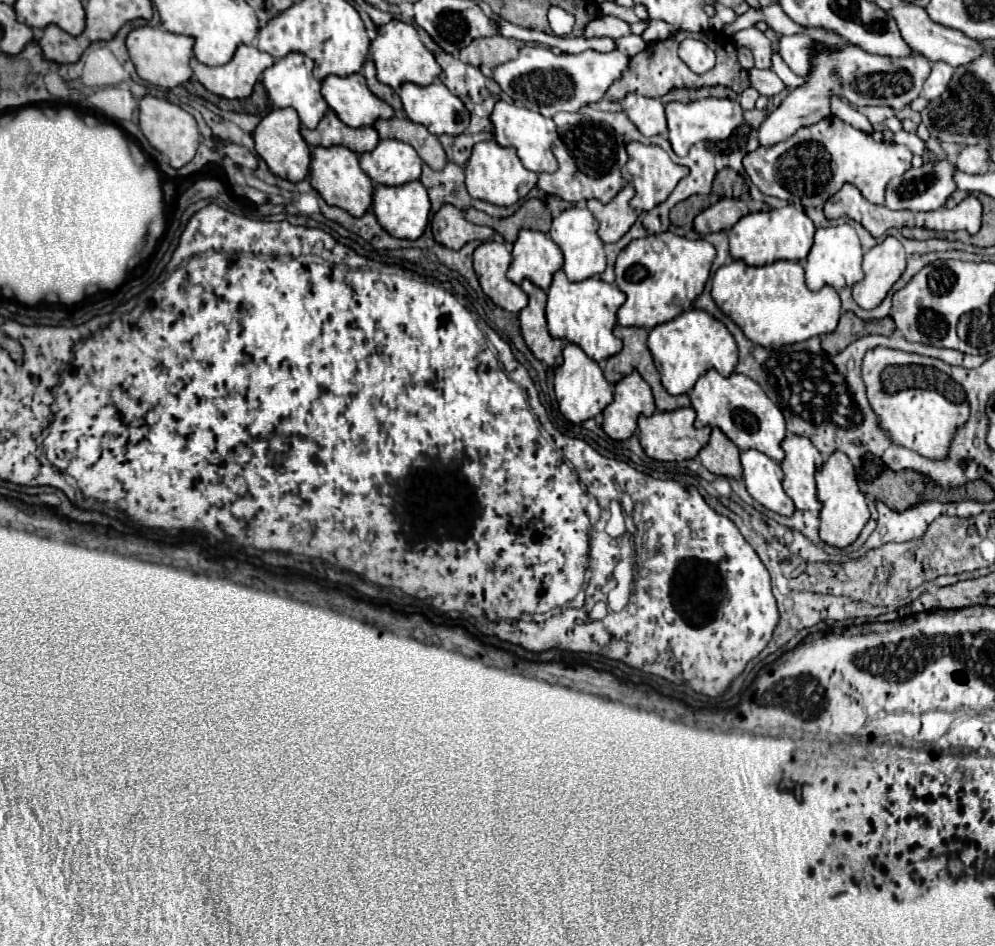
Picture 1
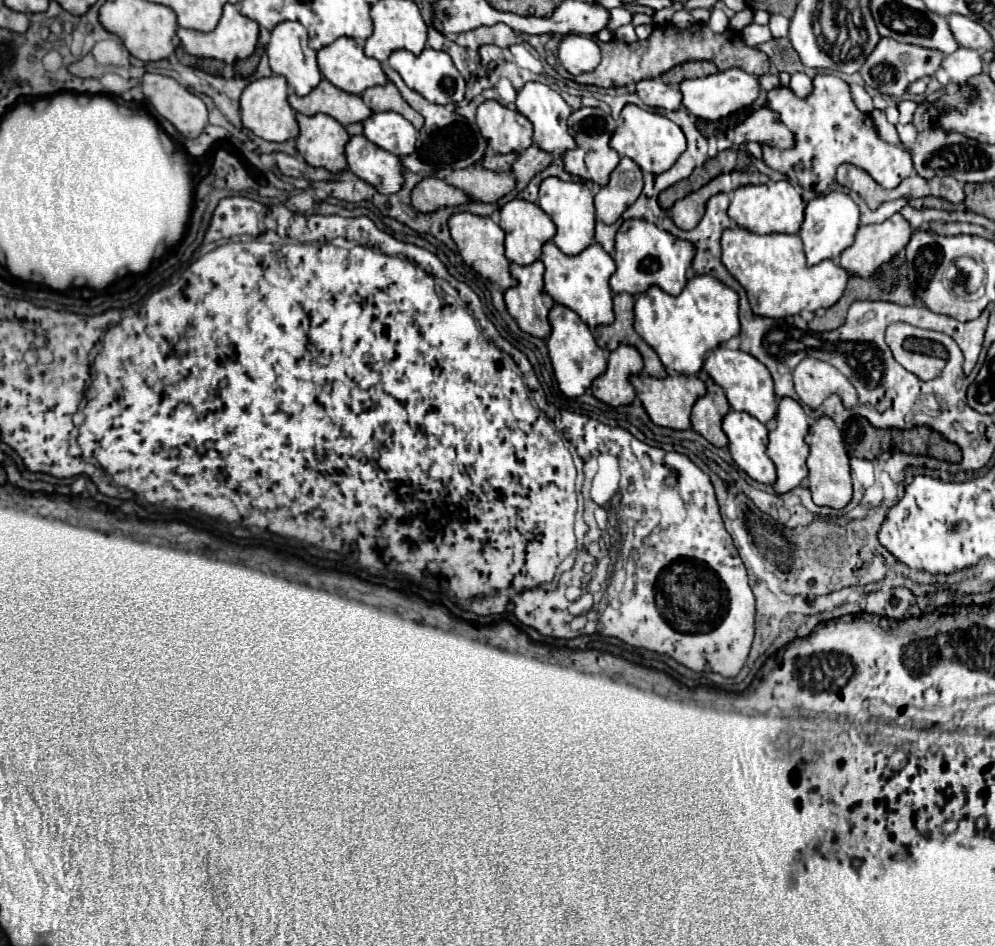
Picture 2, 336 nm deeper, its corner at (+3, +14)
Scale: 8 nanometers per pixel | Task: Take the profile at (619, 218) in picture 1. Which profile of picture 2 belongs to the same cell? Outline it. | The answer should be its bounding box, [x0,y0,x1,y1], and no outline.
[595,158,643,224]

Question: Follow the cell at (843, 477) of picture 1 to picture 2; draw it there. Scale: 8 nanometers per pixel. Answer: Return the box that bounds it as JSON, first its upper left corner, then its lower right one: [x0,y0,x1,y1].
[805,418,851,508]

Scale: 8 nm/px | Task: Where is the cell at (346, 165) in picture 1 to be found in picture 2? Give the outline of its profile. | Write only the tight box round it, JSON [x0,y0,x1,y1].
[297,114,351,174]

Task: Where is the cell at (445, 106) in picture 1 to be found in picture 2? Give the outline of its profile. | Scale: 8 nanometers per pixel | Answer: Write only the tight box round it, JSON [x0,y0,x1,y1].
[389,48,465,104]

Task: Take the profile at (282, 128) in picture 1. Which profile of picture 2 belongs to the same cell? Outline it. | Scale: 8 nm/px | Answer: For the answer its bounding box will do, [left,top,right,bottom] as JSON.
[241,76,299,142]

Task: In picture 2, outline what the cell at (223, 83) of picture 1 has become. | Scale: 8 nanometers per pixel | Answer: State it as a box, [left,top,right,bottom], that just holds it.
[179,4,259,64]

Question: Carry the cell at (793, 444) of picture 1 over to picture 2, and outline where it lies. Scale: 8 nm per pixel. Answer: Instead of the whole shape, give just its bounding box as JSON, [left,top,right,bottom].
[767,398,809,494]

